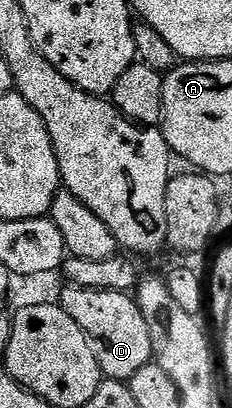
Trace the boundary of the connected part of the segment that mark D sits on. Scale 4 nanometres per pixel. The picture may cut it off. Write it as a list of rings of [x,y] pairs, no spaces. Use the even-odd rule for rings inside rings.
[[[65,285],[59,305],[89,338],[89,344],[105,379],[127,381],[135,377],[135,373],[138,369],[143,369],[143,365],[154,362],[151,332],[148,331],[147,321],[132,294]]]

